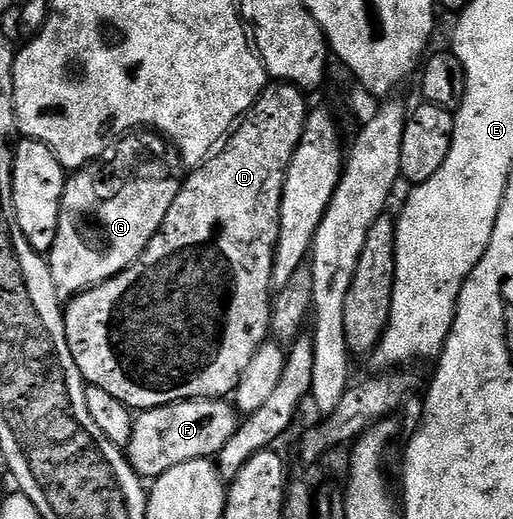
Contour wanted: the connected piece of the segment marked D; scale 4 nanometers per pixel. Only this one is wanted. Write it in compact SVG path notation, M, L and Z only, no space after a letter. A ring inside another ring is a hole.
M274 81L265 87L245 118L237 124L233 134L225 140L221 150L211 154L202 166L193 168L189 172L190 176L183 181L182 188L180 186L177 188L172 205L168 209L168 217L164 217L160 229L154 234L152 241L144 249L144 253L140 253L138 260L108 281L97 283L95 287L89 287L87 291L78 292L65 304L64 329L68 349L72 353L72 361L76 361L76 369L80 369L83 380L89 386L104 389L104 393L116 397L116 401L120 401L134 413L156 409L169 403L179 403L185 399L226 399L233 396L234 390L240 385L240 377L244 377L244 369L248 369L252 357L256 355L263 343L267 342L271 334L274 250L278 247L282 194L290 162L296 153L300 137L304 133L308 114L305 98L307 99L307 96L290 83Z

